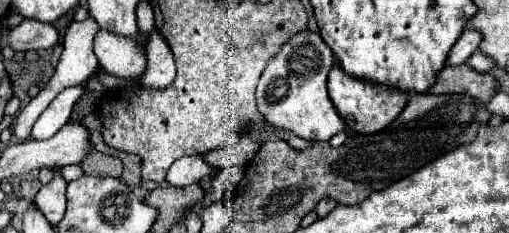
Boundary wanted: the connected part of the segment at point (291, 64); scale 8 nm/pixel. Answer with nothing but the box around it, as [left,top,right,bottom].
[257,32,345,140]

